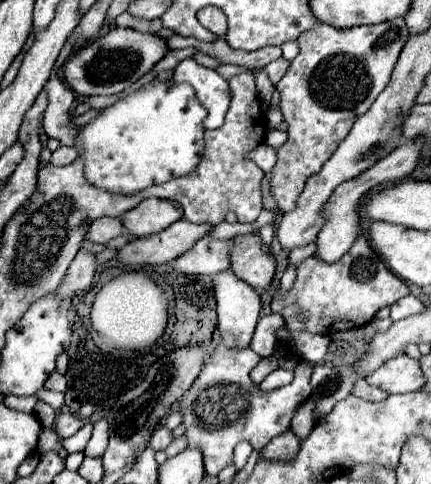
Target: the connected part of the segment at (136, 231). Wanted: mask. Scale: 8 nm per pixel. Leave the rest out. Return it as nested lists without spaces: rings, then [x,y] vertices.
[[[150,197],[144,199],[138,207],[124,213],[122,225],[124,229],[134,237],[148,237],[152,233],[158,233],[178,221],[182,217],[182,209],[176,207],[172,201]]]

